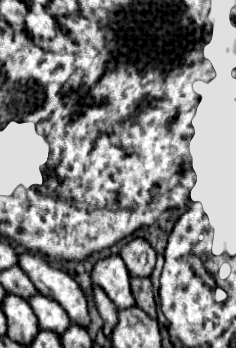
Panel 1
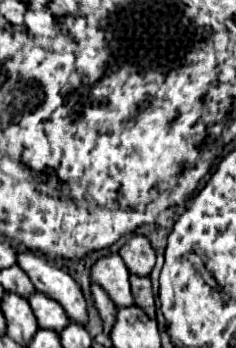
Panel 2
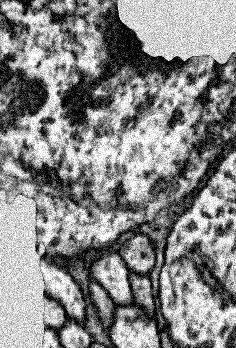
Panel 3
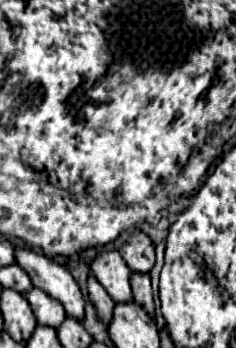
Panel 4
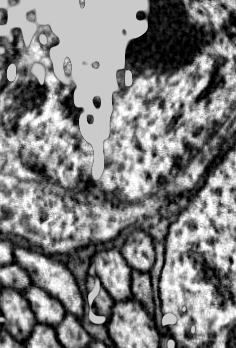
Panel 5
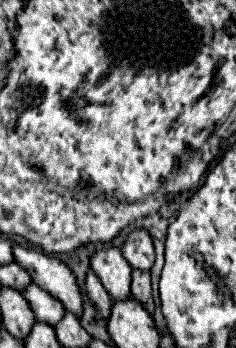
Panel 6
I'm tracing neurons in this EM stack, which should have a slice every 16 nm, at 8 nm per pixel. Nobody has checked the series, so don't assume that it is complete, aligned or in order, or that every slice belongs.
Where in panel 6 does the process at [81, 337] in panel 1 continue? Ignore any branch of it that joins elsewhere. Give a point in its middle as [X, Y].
[70, 333]

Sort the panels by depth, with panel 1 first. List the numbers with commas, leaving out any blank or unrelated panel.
1, 2, 3, 4, 5, 6

